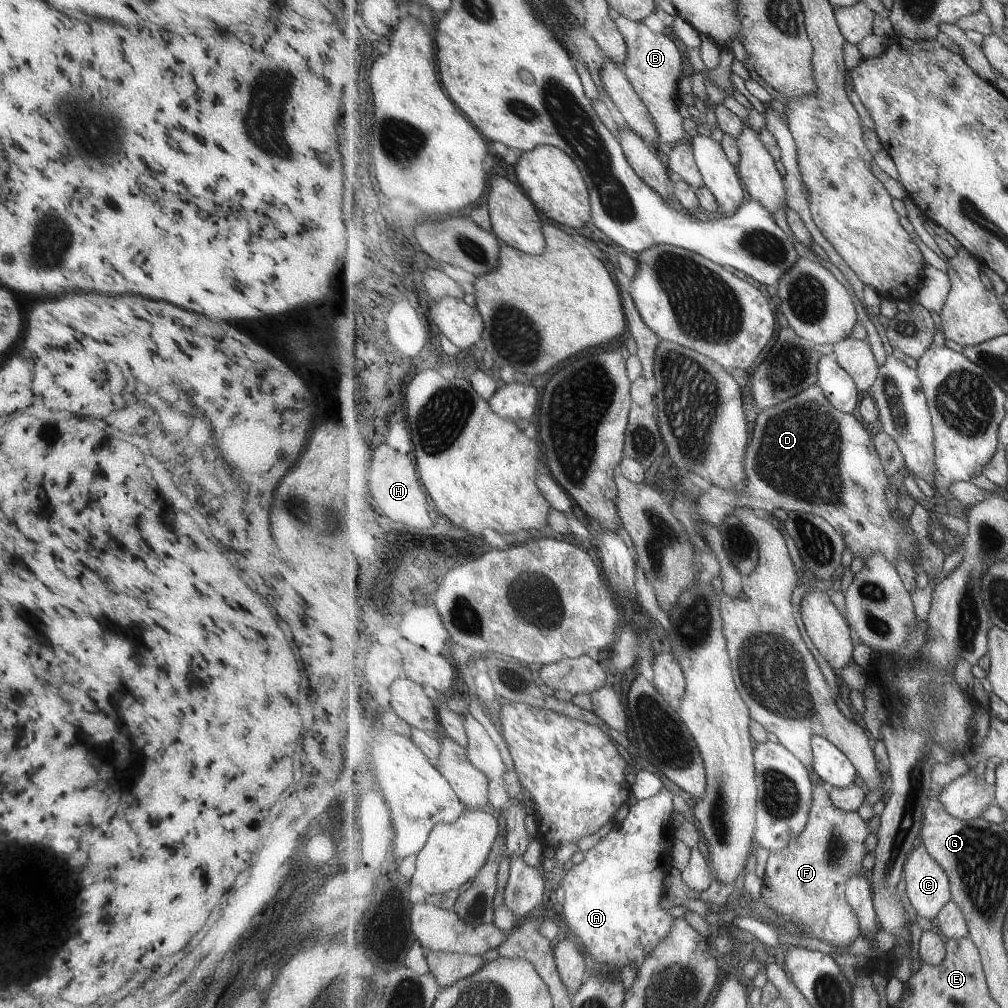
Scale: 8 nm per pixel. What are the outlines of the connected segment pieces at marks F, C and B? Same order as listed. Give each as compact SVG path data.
M823 781L814 784L814 801L810 810L806 829L783 852L771 852L761 889L766 903L782 917L797 923L809 937L826 941L839 948L849 946L855 938L863 935L858 914L849 902L846 888L851 877L861 873L861 864L867 856L867 836L869 824L858 811L844 811L837 808L831 800L829 789Z
M921 841L906 860L904 878L913 908L927 920L937 918L941 909L952 900L948 872Z
M618 15L615 22L628 44L628 57L623 66L625 74L655 119L660 136L659 145L669 150L676 145L675 142L685 138L683 128L685 113L679 114L679 82L683 77L681 50L669 36L651 30L647 24L643 24L643 21L634 21Z

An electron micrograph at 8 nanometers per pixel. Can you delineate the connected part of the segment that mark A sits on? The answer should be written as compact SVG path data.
M664 788L655 796L646 799L638 799L634 805L629 806L629 812L625 819L621 822L617 821L608 835L594 848L585 851L585 859L580 864L574 865L570 871L565 872L561 884L562 888L565 890L562 914L567 922L567 926L571 929L573 934L585 944L585 948L591 952L591 956L593 956L597 962L607 962L607 964L609 964L611 968L615 968L615 970L623 970L625 966L631 966L631 964L633 964L636 967L636 974L638 974L638 970L643 966L647 957L653 952L654 947L665 941L669 933L672 933L672 926L676 918L669 914L665 904L663 904L663 902L665 902L663 894L665 894L665 878L667 878L667 874L673 870L671 846L673 846L673 836L675 836L676 830L675 824L673 824L673 794L671 790Z

